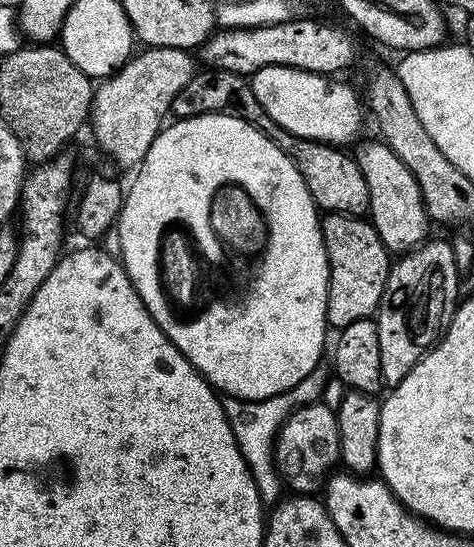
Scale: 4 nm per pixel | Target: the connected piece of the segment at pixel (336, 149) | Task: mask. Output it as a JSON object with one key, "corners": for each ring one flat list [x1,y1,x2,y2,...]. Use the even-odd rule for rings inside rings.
{"corners":[[212,69,198,70,193,79,187,81,187,85,179,89,179,93,175,93,171,111,177,119,220,114,246,119,252,127,263,132,272,143,279,145,279,149,283,149,283,153,289,156,295,169,299,169,313,202,322,212,344,213,358,217,368,212,367,181,359,169,356,158,352,154,344,155,345,151,340,146,333,146,319,140,304,139,281,128,256,100,250,80,246,76]]}

